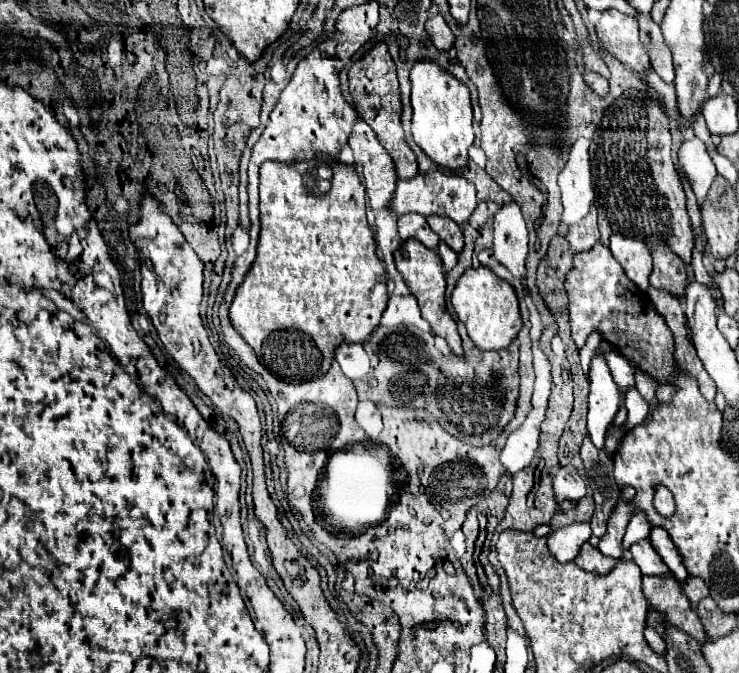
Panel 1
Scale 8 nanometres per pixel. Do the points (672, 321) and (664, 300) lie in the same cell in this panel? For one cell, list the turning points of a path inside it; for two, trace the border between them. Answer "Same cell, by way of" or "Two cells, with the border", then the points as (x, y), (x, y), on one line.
Same cell, by way of (665, 311)

